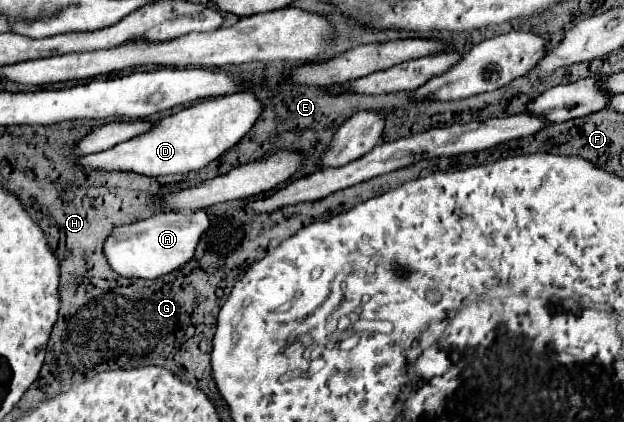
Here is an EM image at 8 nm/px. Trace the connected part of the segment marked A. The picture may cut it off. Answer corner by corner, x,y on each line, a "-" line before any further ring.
206,210
196,212
162,212
152,218
112,228
104,240
104,256
108,266
124,278
154,280
178,270
182,264
194,258
196,246
210,228
210,214

